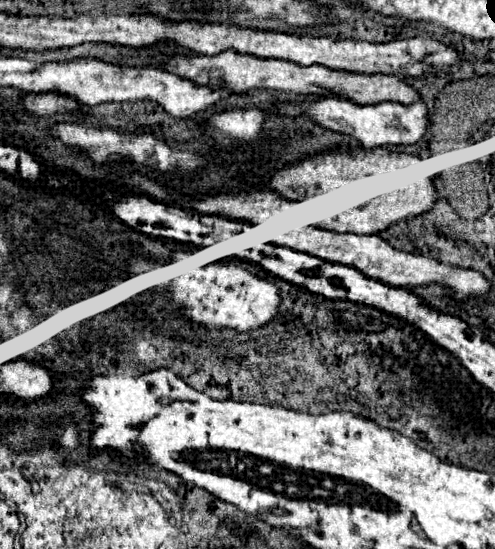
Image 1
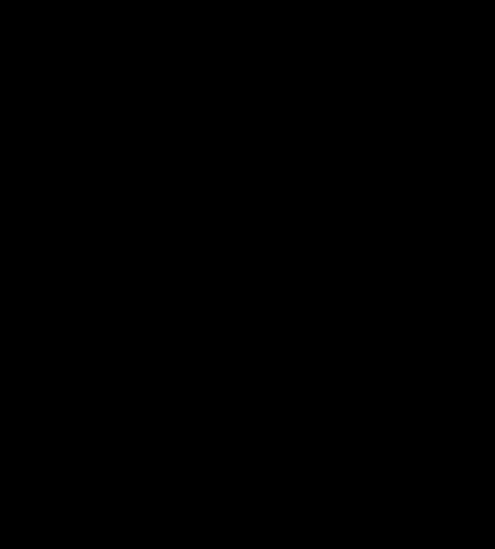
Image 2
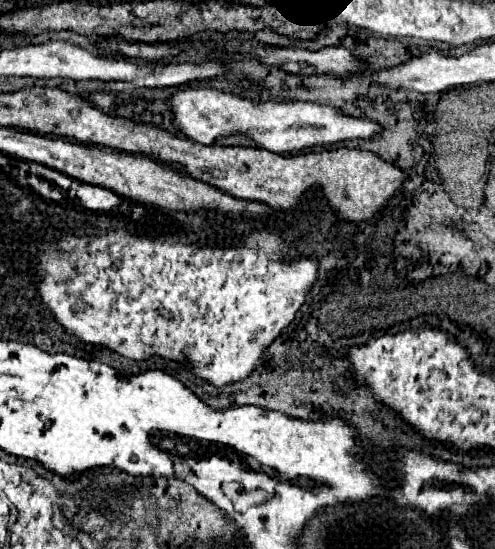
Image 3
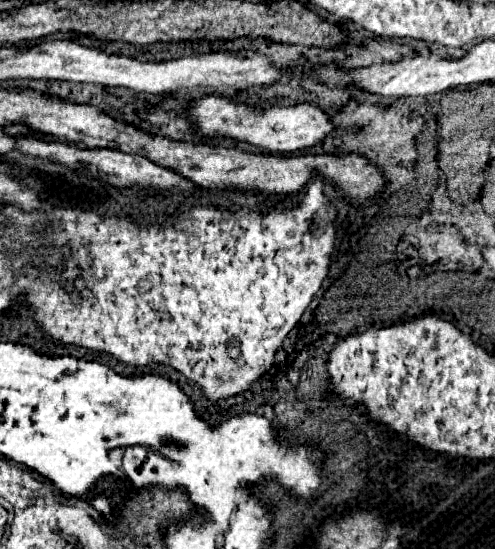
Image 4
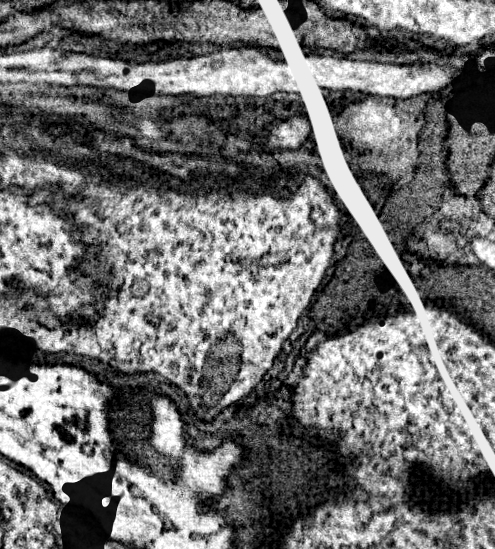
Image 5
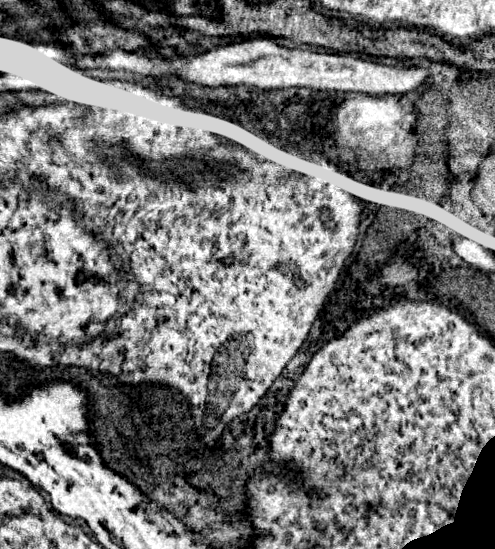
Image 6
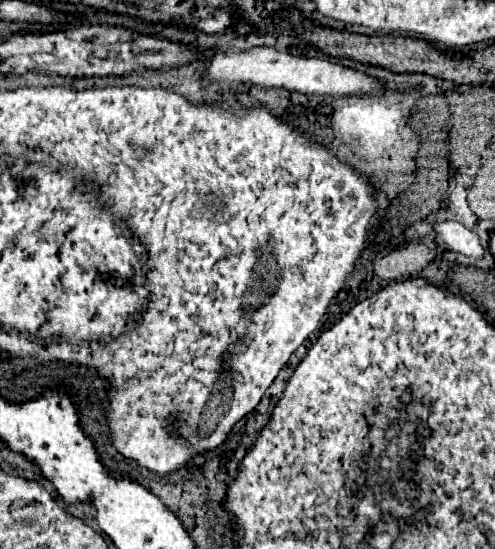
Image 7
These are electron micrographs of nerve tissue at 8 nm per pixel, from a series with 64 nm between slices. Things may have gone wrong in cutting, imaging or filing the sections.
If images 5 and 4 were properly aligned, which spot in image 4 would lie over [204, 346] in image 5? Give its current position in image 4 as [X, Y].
[213, 342]

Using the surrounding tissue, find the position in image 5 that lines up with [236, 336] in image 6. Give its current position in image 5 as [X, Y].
[229, 336]

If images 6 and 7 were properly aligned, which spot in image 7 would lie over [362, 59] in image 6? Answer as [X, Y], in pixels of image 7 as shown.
[359, 66]

